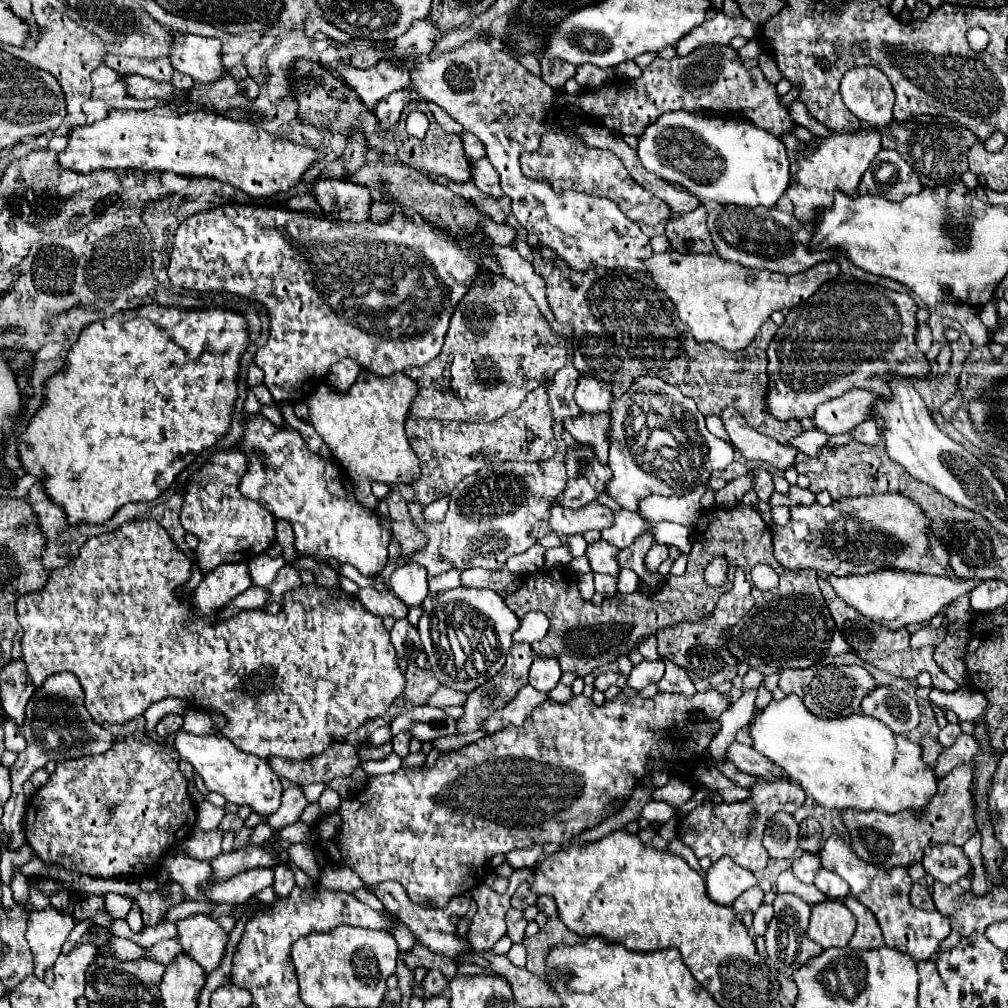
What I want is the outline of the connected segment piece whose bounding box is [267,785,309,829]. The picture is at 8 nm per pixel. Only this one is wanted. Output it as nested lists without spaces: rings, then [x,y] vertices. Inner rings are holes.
[[[293,785],[291,789],[287,789],[287,791],[283,793],[279,811],[273,813],[273,815],[269,815],[267,821],[269,821],[269,825],[273,825],[275,829],[283,829],[283,827],[299,821],[303,809],[305,809],[307,805],[309,805],[309,801],[305,799],[303,789],[297,787],[297,785]]]

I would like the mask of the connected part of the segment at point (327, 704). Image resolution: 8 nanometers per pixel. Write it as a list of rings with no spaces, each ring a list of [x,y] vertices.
[[[153,519],[127,521],[125,525],[121,525],[121,529],[115,529],[113,533],[103,533],[103,535],[97,535],[97,537],[91,537],[89,541],[85,541],[85,545],[81,547],[81,553],[75,561],[71,561],[65,567],[53,569],[53,575],[45,589],[25,593],[17,601],[17,619],[25,631],[25,635],[21,639],[21,653],[23,653],[23,661],[27,663],[27,673],[31,677],[33,685],[41,687],[49,675],[59,673],[59,671],[71,671],[73,675],[77,675],[77,679],[81,681],[81,687],[85,691],[85,709],[89,711],[93,721],[97,721],[99,725],[131,721],[137,715],[145,713],[145,709],[149,705],[153,705],[155,701],[161,701],[165,697],[179,697],[179,699],[187,701],[189,707],[199,707],[205,711],[215,711],[215,713],[225,715],[227,725],[221,729],[221,733],[229,741],[233,741],[241,751],[257,755],[261,759],[283,757],[283,759],[291,759],[291,761],[305,761],[309,757],[323,753],[329,745],[345,741],[345,735],[349,735],[363,723],[381,717],[391,707],[391,703],[397,697],[401,697],[401,693],[405,689],[405,677],[403,677],[401,669],[397,667],[395,649],[389,641],[389,631],[383,627],[383,619],[369,613],[359,603],[357,597],[345,593],[339,587],[329,589],[329,587],[319,587],[317,583],[311,583],[311,585],[301,585],[297,589],[283,593],[283,605],[277,615],[261,613],[261,609],[251,609],[251,611],[241,611],[239,615],[235,615],[227,621],[215,623],[215,615],[195,617],[189,607],[189,597],[185,601],[177,601],[173,591],[177,585],[187,583],[189,575],[191,575],[191,561],[177,549],[177,545],[171,541],[169,533]]]

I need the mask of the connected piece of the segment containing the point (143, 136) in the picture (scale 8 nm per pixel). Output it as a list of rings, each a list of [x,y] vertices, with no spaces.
[[[155,107],[147,111],[111,111],[109,117],[85,125],[75,127],[69,137],[69,145],[65,151],[59,153],[59,163],[65,169],[73,169],[77,173],[89,173],[95,169],[141,169],[145,173],[149,171],[169,171],[175,175],[185,177],[211,177],[223,183],[229,183],[241,191],[245,191],[249,197],[271,197],[275,193],[289,191],[293,185],[297,185],[303,177],[303,173],[317,161],[321,161],[325,153],[317,147],[303,147],[289,139],[277,137],[267,133],[265,129],[257,127],[253,121],[245,117],[231,117],[223,113],[207,113],[207,111],[193,111],[193,113],[179,113],[173,107]]]

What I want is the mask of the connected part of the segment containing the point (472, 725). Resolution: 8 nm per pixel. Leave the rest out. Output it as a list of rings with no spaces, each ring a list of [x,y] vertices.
[[[513,643],[513,647],[507,653],[507,663],[503,665],[503,669],[493,679],[489,679],[481,687],[477,687],[473,693],[469,693],[469,699],[465,701],[465,715],[459,719],[459,733],[477,731],[479,723],[485,721],[485,717],[489,717],[497,709],[503,709],[517,695],[517,691],[523,685],[527,685],[527,673],[529,673],[531,663],[533,663],[531,645],[529,643]]]

